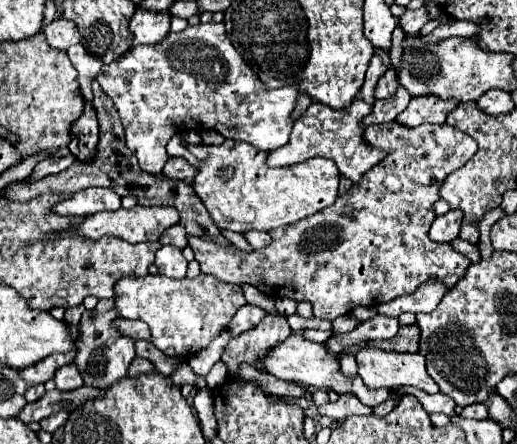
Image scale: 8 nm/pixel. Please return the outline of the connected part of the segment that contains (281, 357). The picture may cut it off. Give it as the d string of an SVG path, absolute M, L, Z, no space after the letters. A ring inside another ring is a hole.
M292 334L290 338L284 340L284 344L276 346L274 350L270 350L270 354L262 360L266 370L280 378L280 380L290 380L302 386L314 386L314 388L326 388L326 390L334 390L336 394L354 394L362 404L366 406L378 406L382 402L386 402L392 396L390 388L378 388L378 390L370 390L364 386L360 376L348 378L340 372L340 360L338 356L334 356L332 352L328 352L326 344L314 344L310 340L306 340L302 334Z

